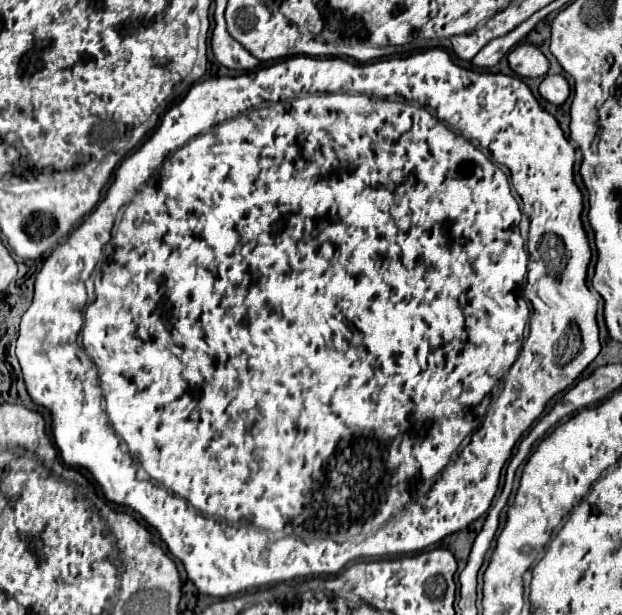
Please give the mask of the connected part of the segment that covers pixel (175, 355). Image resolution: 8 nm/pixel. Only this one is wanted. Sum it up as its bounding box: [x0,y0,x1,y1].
[16,49,600,599]

